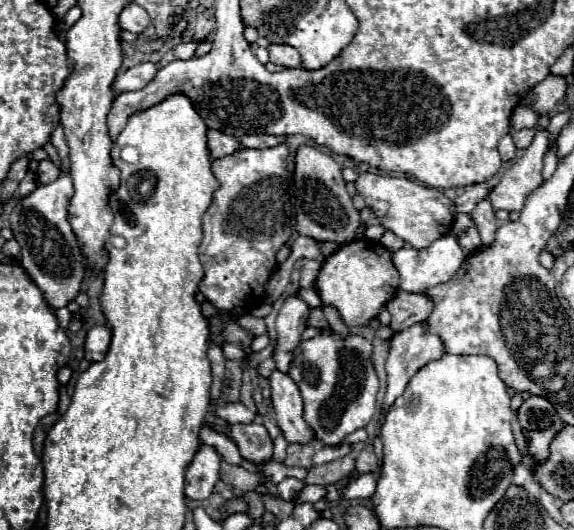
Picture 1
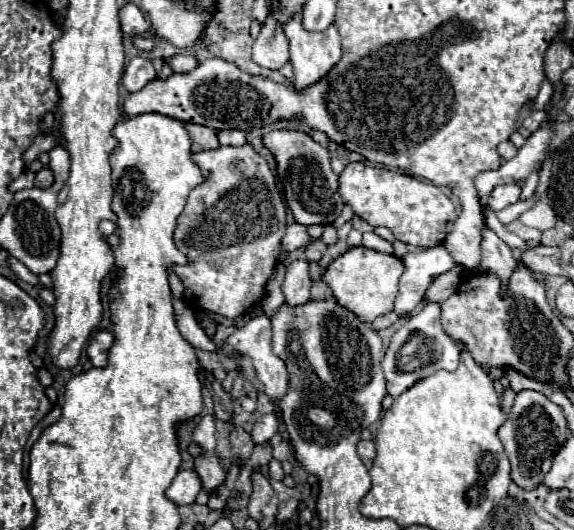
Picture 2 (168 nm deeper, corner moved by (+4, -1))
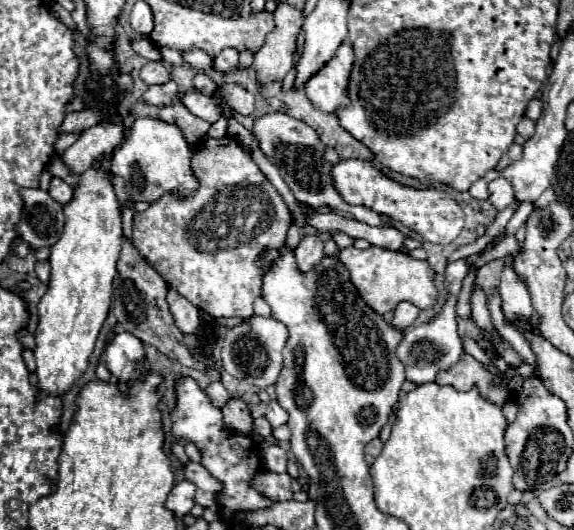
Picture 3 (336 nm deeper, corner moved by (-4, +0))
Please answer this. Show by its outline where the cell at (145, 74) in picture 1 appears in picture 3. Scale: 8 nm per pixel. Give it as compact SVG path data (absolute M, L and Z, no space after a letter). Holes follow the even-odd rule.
M149 61L147 65L143 65L139 71L139 77L147 85L159 85L159 83L167 83L171 79L169 69L161 61Z

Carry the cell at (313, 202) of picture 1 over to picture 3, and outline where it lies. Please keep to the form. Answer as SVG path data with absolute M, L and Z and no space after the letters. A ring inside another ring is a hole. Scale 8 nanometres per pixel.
M271 113L271 115L263 115L261 119L255 121L253 135L257 137L259 147L265 153L265 157L269 161L273 161L273 165L277 165L287 187L293 191L293 195L299 203L313 207L313 209L331 207L335 211L351 213L361 223L369 223L369 225L375 223L373 211L369 211L367 207L353 207L343 201L341 193L337 191L337 187L333 183L333 175L331 175L333 165L329 161L325 161L327 145L319 139L319 135L313 127L309 127L307 123L293 119L285 113Z

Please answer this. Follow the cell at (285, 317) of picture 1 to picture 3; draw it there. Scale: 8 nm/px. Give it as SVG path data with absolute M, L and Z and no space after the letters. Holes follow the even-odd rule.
M305 237L301 239L299 247L295 249L295 259L297 259L297 267L301 273L311 271L315 265L321 263L323 259L323 241L319 237Z

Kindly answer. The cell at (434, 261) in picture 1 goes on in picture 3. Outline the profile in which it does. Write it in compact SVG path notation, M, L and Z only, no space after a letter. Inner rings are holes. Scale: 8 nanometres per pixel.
M403 301L403 303L399 303L397 309L395 309L393 327L395 327L395 329L407 329L407 327L413 325L413 321L417 319L417 315L419 315L419 309L417 309L413 303Z

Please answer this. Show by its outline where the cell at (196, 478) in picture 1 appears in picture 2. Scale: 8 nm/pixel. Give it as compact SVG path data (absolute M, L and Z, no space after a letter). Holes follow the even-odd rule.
M179 470L177 476L173 478L171 486L167 488L165 496L175 502L177 506L181 504L193 504L197 494L201 490L201 480L195 470Z

